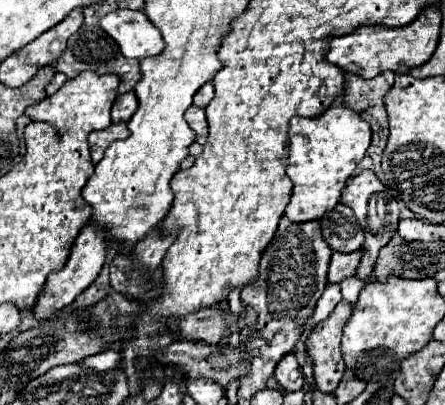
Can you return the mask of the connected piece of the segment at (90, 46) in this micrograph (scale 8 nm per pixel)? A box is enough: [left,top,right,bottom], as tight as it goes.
[55,26,141,94]

